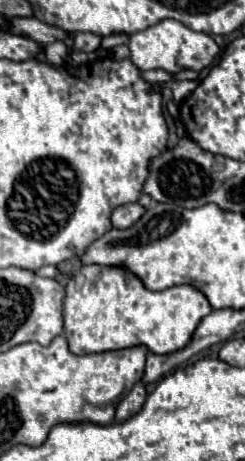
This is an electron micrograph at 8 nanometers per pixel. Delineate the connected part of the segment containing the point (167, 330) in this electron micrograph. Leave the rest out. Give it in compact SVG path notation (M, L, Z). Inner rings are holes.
M89 264L79 270L85 276L81 288L73 280L65 286L63 318L65 338L73 354L93 354L105 350L121 350L131 346L147 346L155 354L169 354L183 348L193 336L201 318L213 308L205 294L195 286L171 286L161 292L147 290L145 284L121 266Z

